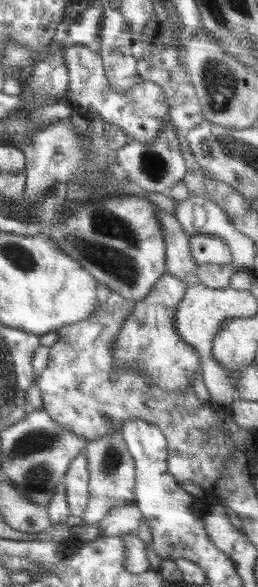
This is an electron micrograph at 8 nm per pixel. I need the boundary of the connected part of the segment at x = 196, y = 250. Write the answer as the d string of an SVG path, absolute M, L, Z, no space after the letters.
M199 234L191 237L190 246L194 260L198 265L228 264L231 262L231 250L226 241L213 234Z

